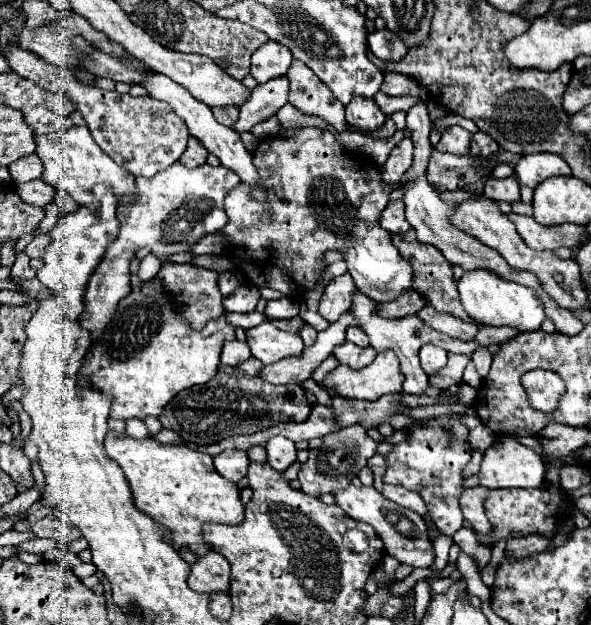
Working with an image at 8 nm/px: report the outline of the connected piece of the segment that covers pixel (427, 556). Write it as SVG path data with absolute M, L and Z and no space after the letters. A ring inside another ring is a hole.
M348 484L348 488L340 492L332 492L336 504L354 520L370 524L378 536L384 542L384 548L390 556L394 556L398 562L410 564L414 568L428 568L434 562L434 550L432 540L428 536L428 528L424 518L416 516L416 512L408 512L408 508L400 508L400 504L392 504L392 500L384 498L374 486L354 486Z

